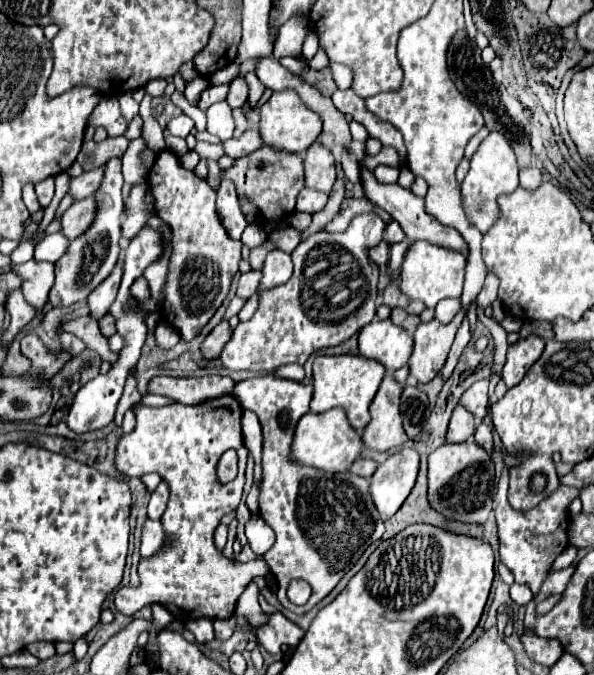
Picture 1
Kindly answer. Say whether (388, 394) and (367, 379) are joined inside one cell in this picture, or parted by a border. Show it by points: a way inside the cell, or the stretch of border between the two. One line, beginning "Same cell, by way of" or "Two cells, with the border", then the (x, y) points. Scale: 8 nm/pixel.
Two cells, with the border (361, 433), (371, 422), (369, 407), (378, 393), (386, 372)

